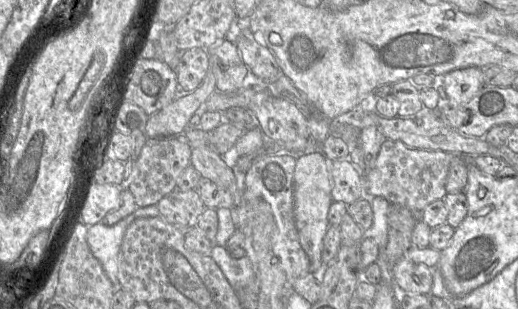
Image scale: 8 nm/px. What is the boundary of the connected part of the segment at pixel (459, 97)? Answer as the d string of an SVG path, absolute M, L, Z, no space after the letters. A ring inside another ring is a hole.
M468 67L453 70L440 78L451 108L468 103L483 87L483 70Z

